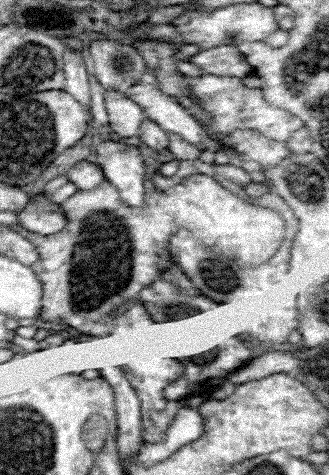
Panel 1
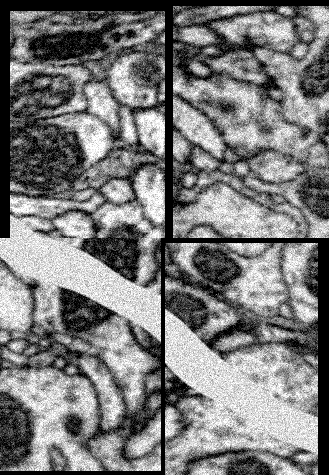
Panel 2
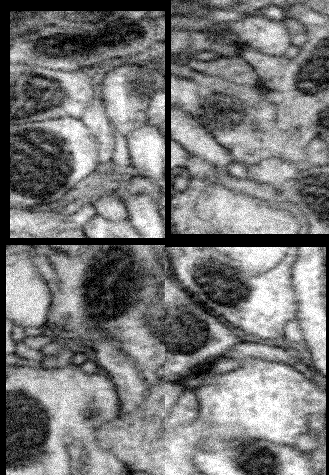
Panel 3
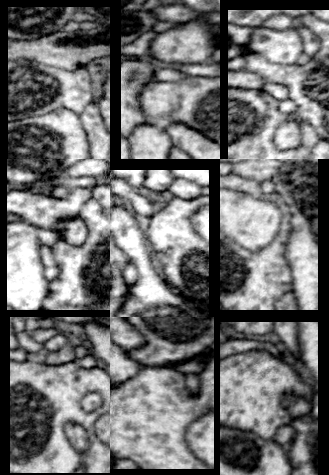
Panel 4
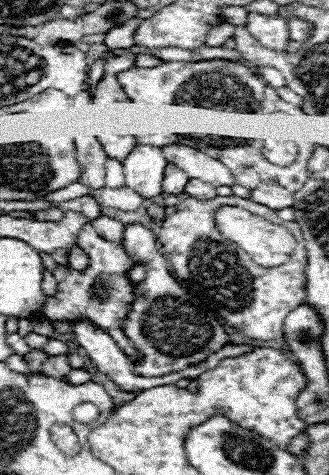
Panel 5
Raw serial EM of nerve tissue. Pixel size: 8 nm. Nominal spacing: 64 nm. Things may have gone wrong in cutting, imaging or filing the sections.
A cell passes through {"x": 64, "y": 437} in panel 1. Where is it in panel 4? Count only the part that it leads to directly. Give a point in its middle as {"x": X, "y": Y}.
{"x": 22, "y": 424}

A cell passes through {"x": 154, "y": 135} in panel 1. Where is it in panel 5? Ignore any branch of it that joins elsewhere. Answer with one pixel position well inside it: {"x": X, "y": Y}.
{"x": 175, "y": 181}

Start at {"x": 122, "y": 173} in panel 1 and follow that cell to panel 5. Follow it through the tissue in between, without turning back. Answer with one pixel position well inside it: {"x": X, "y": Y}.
{"x": 174, "y": 335}

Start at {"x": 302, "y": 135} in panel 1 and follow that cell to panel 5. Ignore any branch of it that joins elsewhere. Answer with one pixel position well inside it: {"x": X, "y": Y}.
{"x": 325, "y": 165}

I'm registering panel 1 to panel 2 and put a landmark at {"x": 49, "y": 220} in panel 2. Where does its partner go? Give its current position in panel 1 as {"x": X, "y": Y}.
{"x": 20, "y": 219}

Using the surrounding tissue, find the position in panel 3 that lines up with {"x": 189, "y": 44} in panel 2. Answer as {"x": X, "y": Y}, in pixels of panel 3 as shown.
{"x": 183, "y": 49}

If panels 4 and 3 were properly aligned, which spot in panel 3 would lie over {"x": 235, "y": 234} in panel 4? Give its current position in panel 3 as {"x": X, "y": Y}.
{"x": 241, "y": 251}

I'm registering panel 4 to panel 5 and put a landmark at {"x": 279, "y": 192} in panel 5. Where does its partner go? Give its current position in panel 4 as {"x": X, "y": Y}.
{"x": 267, "y": 166}

